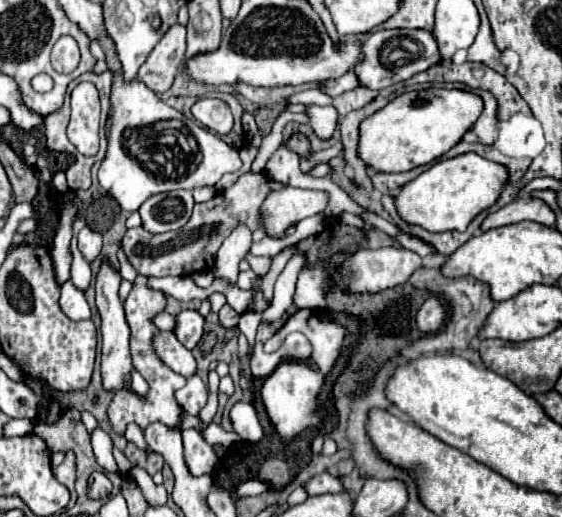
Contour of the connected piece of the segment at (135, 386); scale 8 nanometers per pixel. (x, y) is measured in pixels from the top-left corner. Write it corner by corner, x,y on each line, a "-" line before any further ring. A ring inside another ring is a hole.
132,371
132,375
130,375
130,389
134,393
138,393
138,395
146,395
148,393
149,385
138,371

